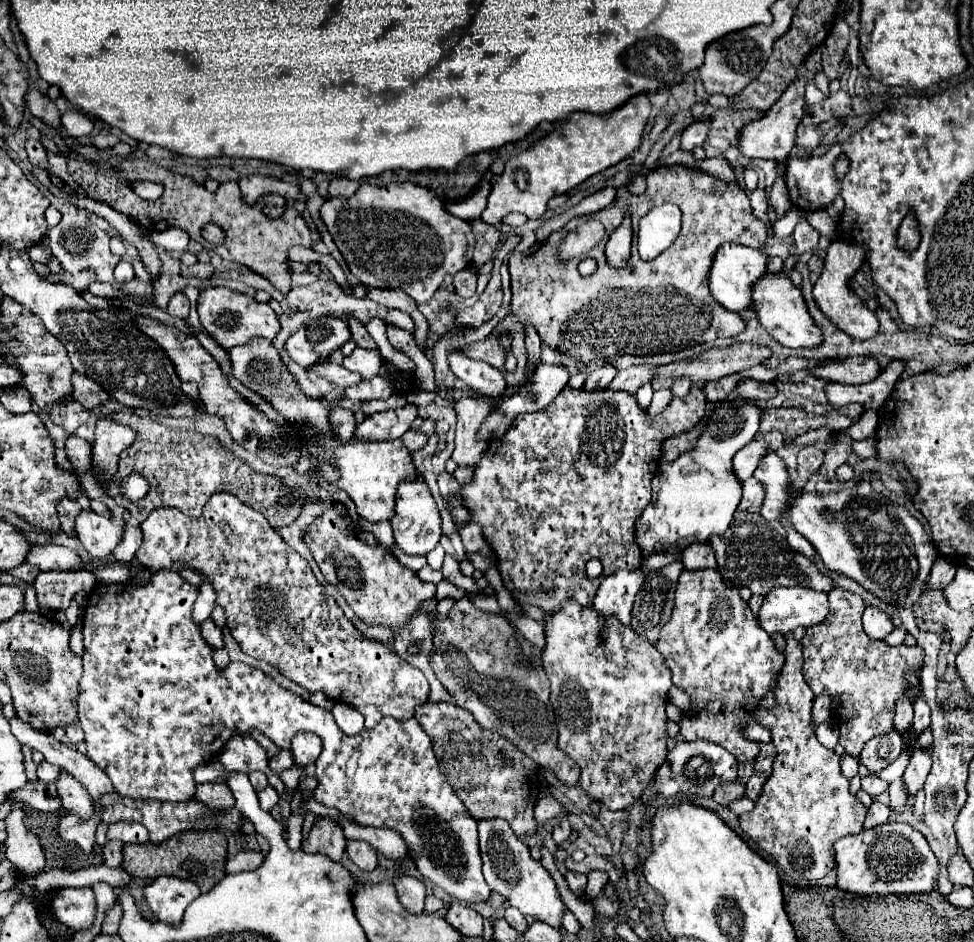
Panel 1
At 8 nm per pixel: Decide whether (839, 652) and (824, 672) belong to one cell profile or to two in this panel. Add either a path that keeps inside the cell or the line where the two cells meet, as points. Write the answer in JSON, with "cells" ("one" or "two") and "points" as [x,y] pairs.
{"cells":"one","points":[[827,678]]}

